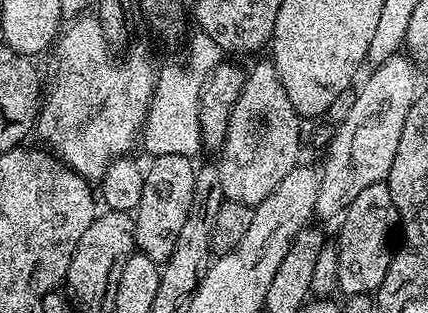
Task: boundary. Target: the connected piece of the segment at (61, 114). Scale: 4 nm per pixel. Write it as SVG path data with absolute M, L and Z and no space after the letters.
M88 17L76 18L74 22L72 22L75 24L73 24L71 28L68 26L66 30L60 34L57 42L54 44L53 52L55 51L55 59L59 62L59 72L55 75L55 84L52 85L48 93L46 90L45 98L41 103L37 127L40 132L43 130L43 135L47 138L48 144L46 143L46 146L50 148L54 154L58 155L67 166L75 170L83 179L88 181L99 181L102 180L103 174L107 172L108 165L115 159L126 156L128 152L130 152L127 150L129 150L134 143L138 144L140 142L141 136L144 133L144 123L147 120L147 111L150 109L150 101L154 95L157 67L154 67L154 65L151 64L150 57L143 51L133 52L132 55L128 57L127 64L125 64L124 67L110 67L110 65L107 64L107 47L109 48L109 40L107 36L103 34L98 18L87 18Z

